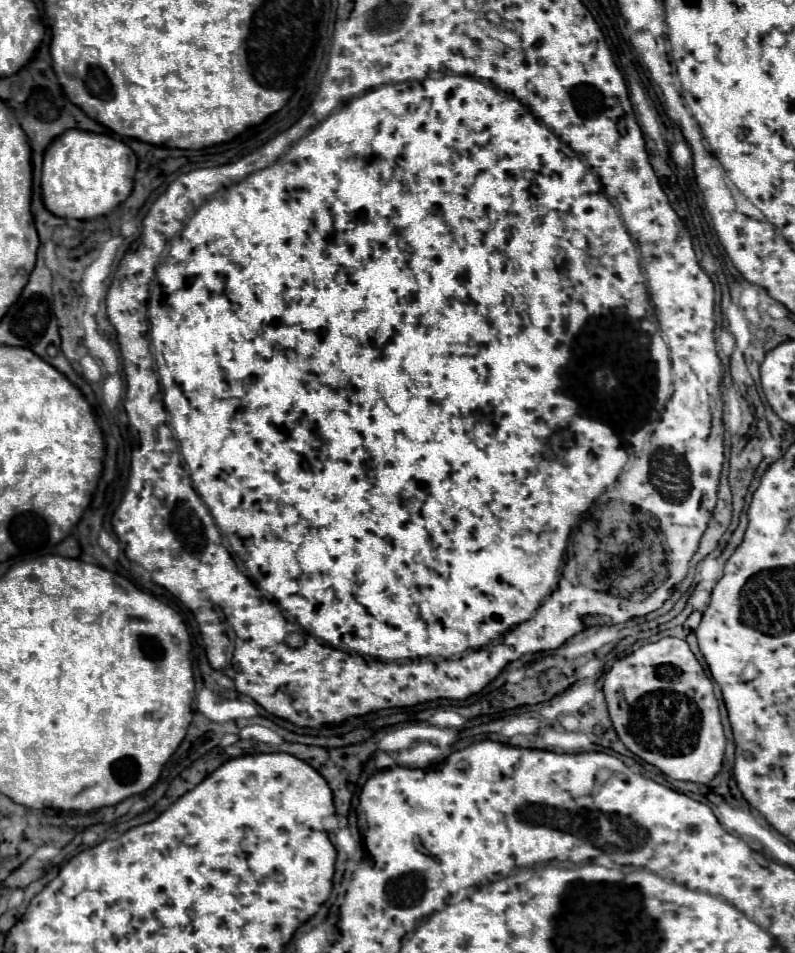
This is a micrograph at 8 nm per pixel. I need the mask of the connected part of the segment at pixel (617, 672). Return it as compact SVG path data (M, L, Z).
M668 636L616 660L604 678L604 696L614 730L632 754L660 768L668 778L674 780L708 784L718 774L726 748L726 736L718 720L718 702L712 682L706 678L704 668L684 640Z

